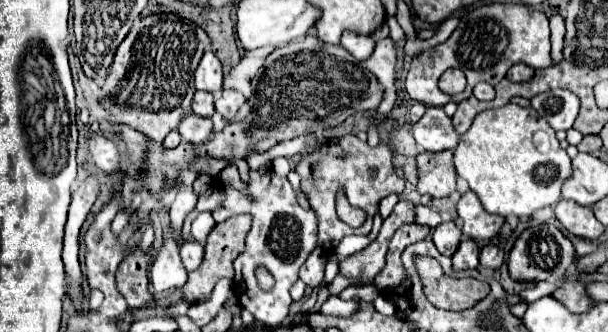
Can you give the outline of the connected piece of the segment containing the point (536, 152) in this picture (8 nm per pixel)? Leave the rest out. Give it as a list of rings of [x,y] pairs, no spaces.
[[[507,103],[501,109],[487,109],[477,115],[467,133],[461,135],[461,143],[455,149],[455,169],[463,177],[471,191],[479,197],[481,205],[489,213],[503,217],[531,217],[535,211],[553,205],[561,197],[561,185],[571,175],[571,159],[561,147],[555,129],[537,115],[537,111],[523,109],[515,103]]]

